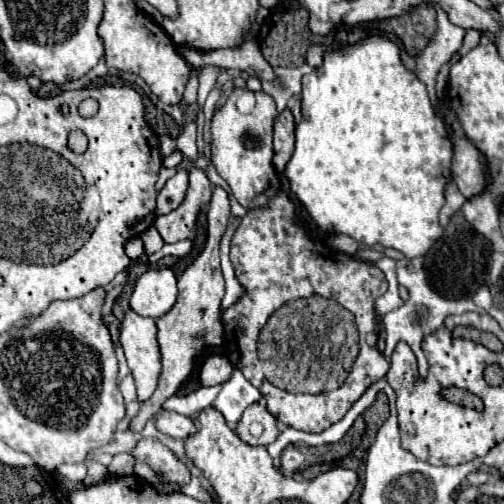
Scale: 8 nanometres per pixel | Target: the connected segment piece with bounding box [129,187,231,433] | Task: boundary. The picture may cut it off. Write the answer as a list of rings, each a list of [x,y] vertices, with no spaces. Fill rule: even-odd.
[[[217,187],[213,191],[211,203],[207,207],[207,241],[203,245],[203,251],[199,253],[199,257],[185,269],[185,273],[179,279],[179,299],[177,303],[161,317],[157,319],[157,329],[159,329],[159,345],[161,345],[161,357],[163,357],[163,373],[159,379],[159,385],[155,389],[155,393],[151,395],[151,399],[141,403],[139,413],[131,419],[129,429],[133,433],[139,433],[145,423],[157,413],[161,411],[161,405],[167,397],[175,395],[177,389],[181,387],[181,383],[191,375],[191,371],[195,369],[195,365],[205,359],[205,355],[209,355],[213,347],[219,347],[223,343],[223,319],[221,319],[221,299],[225,295],[225,281],[221,275],[221,267],[219,267],[219,241],[225,233],[227,221],[229,221],[231,213],[229,213],[229,197],[227,193]]]

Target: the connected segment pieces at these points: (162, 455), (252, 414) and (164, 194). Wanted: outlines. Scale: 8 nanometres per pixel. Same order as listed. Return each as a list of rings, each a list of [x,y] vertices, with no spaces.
[[[143,439],[135,451],[135,475],[149,481],[149,483],[177,483],[185,485],[189,483],[191,475],[189,469],[171,453],[165,445],[161,445],[157,439]]]
[[[253,403],[245,409],[235,431],[249,445],[269,445],[277,439],[279,425],[265,405]]]
[[[181,169],[177,171],[167,183],[165,187],[159,191],[157,197],[157,215],[167,215],[173,209],[177,209],[183,199],[185,199],[185,191],[187,191],[187,173]]]

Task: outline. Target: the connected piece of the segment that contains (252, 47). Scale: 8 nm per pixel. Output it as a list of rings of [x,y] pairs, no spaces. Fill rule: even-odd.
[[[251,39],[245,41],[241,47],[235,47],[235,49],[201,53],[201,51],[195,51],[189,47],[181,47],[181,51],[183,51],[185,61],[193,67],[217,65],[223,69],[241,69],[249,75],[257,75],[259,79],[273,79],[273,67],[265,61],[259,45]]]

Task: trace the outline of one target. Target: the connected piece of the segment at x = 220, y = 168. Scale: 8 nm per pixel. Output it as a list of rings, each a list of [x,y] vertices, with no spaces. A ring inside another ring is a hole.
[[[233,89],[229,99],[215,111],[211,121],[211,163],[217,173],[229,183],[231,193],[245,209],[263,207],[269,199],[273,199],[279,191],[279,177],[271,163],[273,159],[273,119],[277,117],[275,101],[265,91],[257,91],[255,107],[249,113],[241,113],[237,109],[237,99],[241,97],[241,89]],[[253,133],[259,137],[257,149],[247,149],[243,145],[243,135]]]

